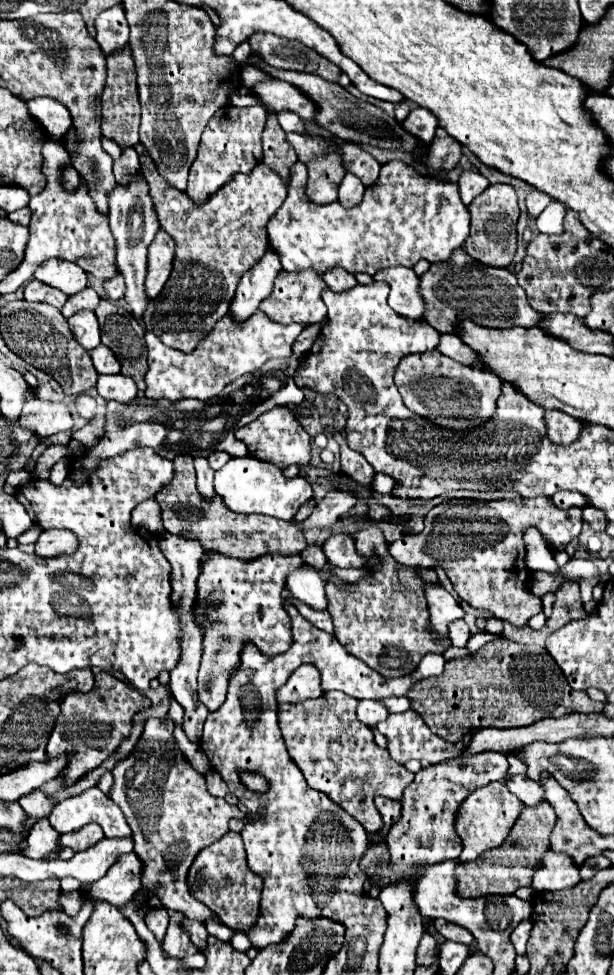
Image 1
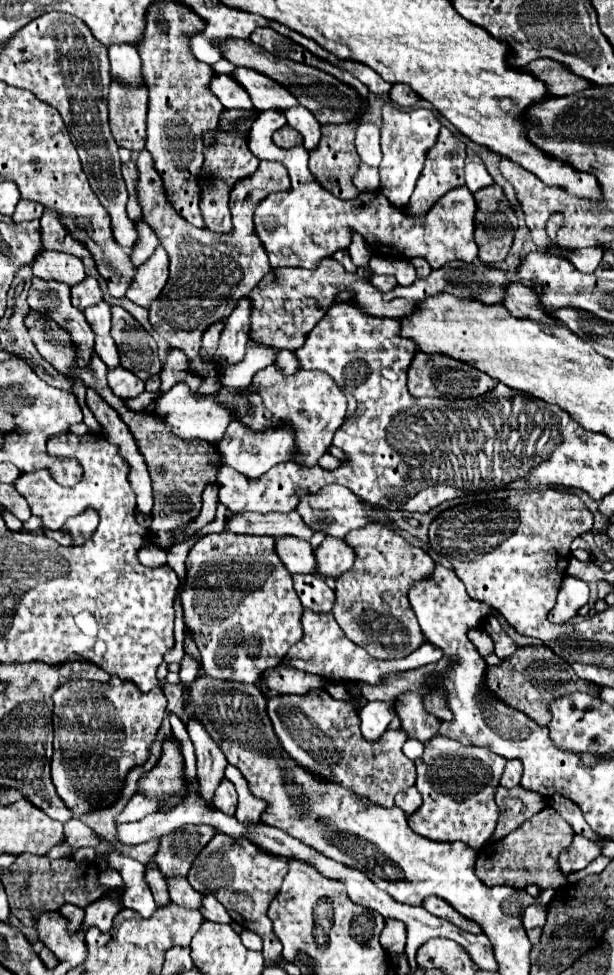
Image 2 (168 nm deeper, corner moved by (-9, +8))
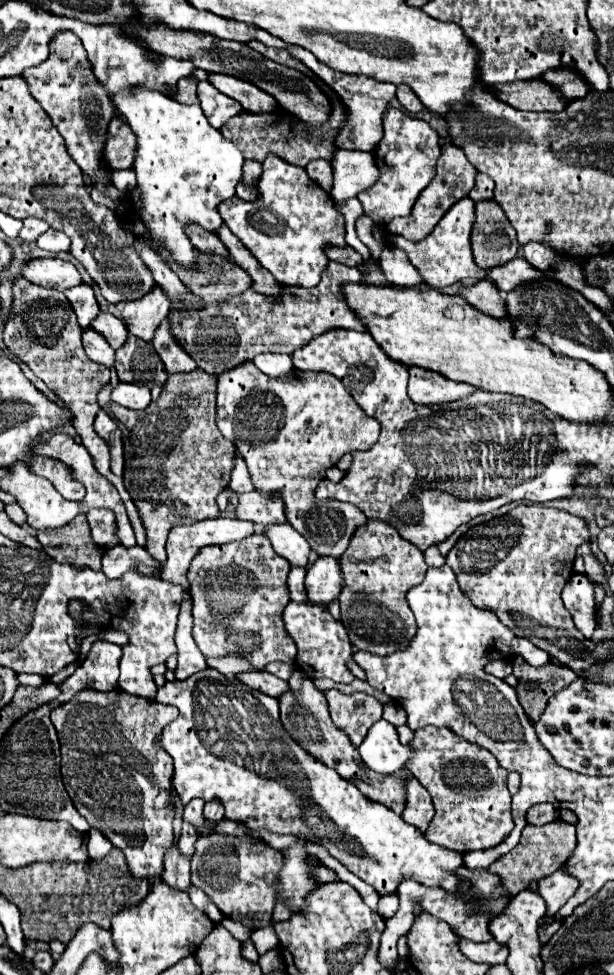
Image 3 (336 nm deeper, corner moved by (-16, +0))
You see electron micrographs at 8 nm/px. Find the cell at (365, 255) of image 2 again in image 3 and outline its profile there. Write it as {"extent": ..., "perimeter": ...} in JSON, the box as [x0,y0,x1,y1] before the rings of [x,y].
{"extent":[330,150,378,202],"perimeter":[[[336,150],[330,166],[334,172],[334,190],[330,194],[334,202],[344,202],[378,180],[378,168],[370,152]]]}

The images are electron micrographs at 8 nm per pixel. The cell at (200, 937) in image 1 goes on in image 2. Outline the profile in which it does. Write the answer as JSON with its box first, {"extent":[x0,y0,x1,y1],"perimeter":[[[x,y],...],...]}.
{"extent":[167,876,203,910],"perimeter":[[[181,876],[167,880],[169,886],[169,894],[171,894],[171,902],[173,904],[181,904],[183,908],[193,908],[193,910],[201,910],[201,900],[203,896],[199,892],[193,892],[193,888],[189,886],[189,882]]]}

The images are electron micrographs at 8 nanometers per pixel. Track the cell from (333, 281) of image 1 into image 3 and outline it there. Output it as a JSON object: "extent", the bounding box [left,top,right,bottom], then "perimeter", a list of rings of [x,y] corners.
{"extent":[328,246,364,268],"perimeter":[[[346,246],[346,248],[328,248],[328,260],[340,262],[340,264],[348,264],[352,268],[358,268],[364,262],[362,256],[350,246]]]}

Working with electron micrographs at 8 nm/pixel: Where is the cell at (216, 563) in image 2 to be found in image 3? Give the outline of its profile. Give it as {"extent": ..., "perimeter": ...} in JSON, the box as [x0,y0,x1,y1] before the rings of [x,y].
{"extent":[188,534,296,668],"perimeter":[[[264,534],[202,548],[188,570],[194,598],[192,636],[200,652],[204,656],[244,656],[256,668],[276,660],[294,664],[296,644],[282,622],[282,612],[290,602],[286,588],[288,570],[288,560],[274,552]]]}

